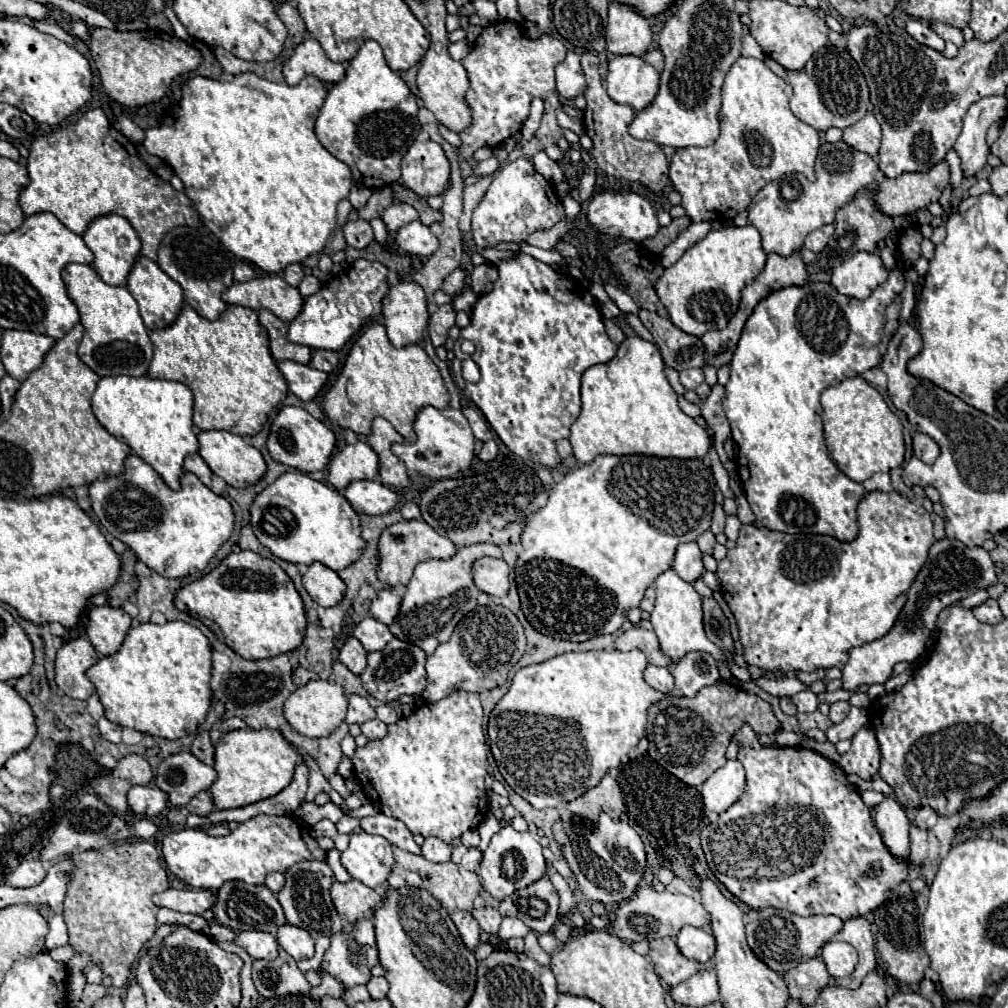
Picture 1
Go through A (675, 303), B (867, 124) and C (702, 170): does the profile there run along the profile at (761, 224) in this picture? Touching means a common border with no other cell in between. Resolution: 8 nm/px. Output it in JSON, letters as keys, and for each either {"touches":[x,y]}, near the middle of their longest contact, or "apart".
{"A":{"touches":[760,237]},"B":{"touches":[858,149]},"C":{"touches":[787,174]}}

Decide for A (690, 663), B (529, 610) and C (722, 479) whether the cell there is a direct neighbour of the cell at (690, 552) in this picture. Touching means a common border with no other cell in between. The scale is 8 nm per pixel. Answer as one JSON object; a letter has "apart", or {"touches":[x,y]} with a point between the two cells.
{"A":"apart","B":{"touches":[676,549]},"C":"apart"}

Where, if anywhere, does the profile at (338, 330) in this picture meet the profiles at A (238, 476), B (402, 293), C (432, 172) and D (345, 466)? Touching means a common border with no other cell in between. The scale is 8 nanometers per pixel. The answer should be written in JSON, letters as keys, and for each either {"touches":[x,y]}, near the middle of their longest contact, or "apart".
{"A":"apart","B":{"touches":[382,301]},"C":"apart","D":"apart"}

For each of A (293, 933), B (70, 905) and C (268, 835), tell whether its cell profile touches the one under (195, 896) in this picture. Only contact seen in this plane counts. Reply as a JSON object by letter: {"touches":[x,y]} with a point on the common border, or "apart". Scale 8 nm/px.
{"A":"apart","B":{"touches":[156,893]},"C":{"touches":[201,888]}}

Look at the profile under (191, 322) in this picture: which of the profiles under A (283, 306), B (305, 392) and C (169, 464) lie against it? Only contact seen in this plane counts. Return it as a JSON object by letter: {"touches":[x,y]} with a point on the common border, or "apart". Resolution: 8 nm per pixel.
{"A":{"touches":[242,305]},"B":{"touches":[282,376]},"C":{"touches":[187,387]}}

